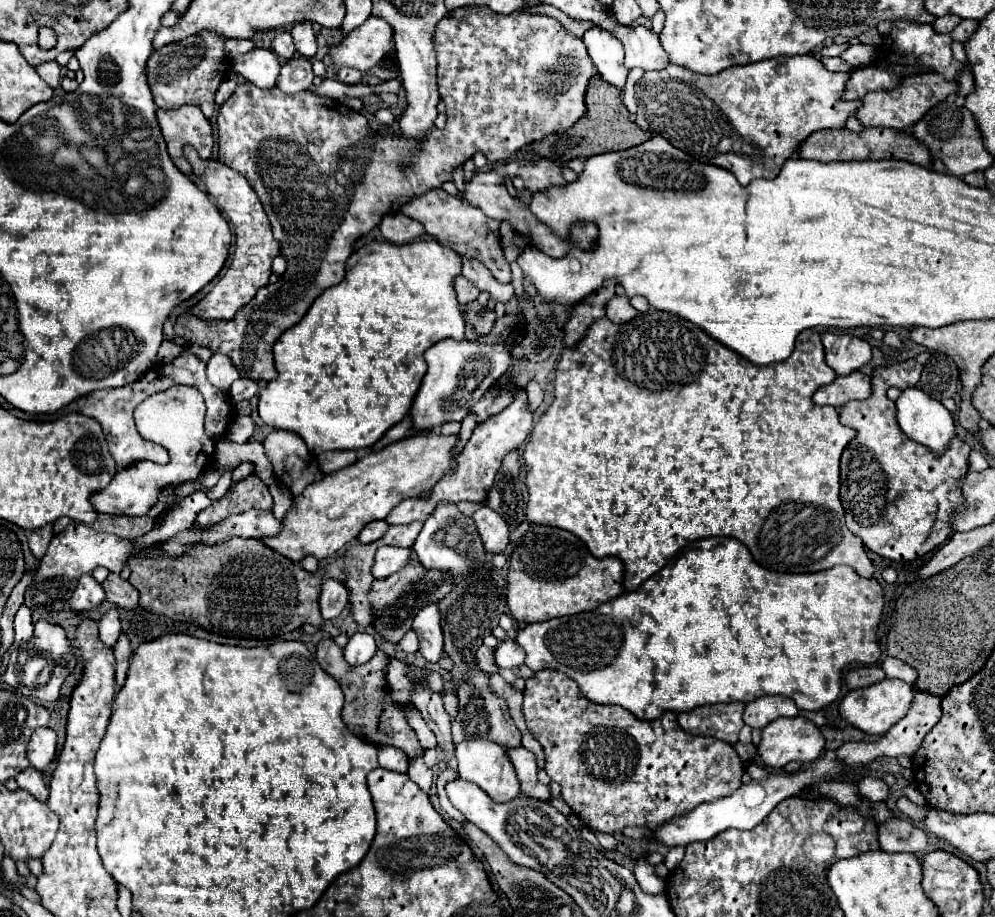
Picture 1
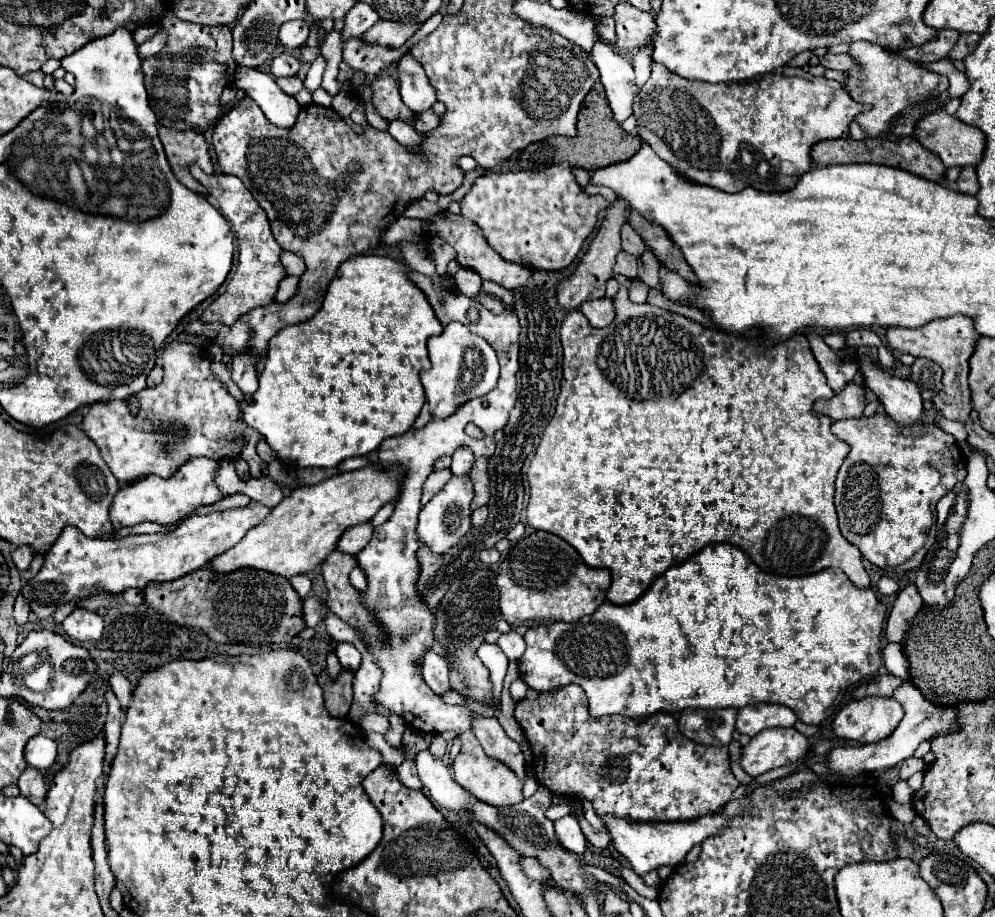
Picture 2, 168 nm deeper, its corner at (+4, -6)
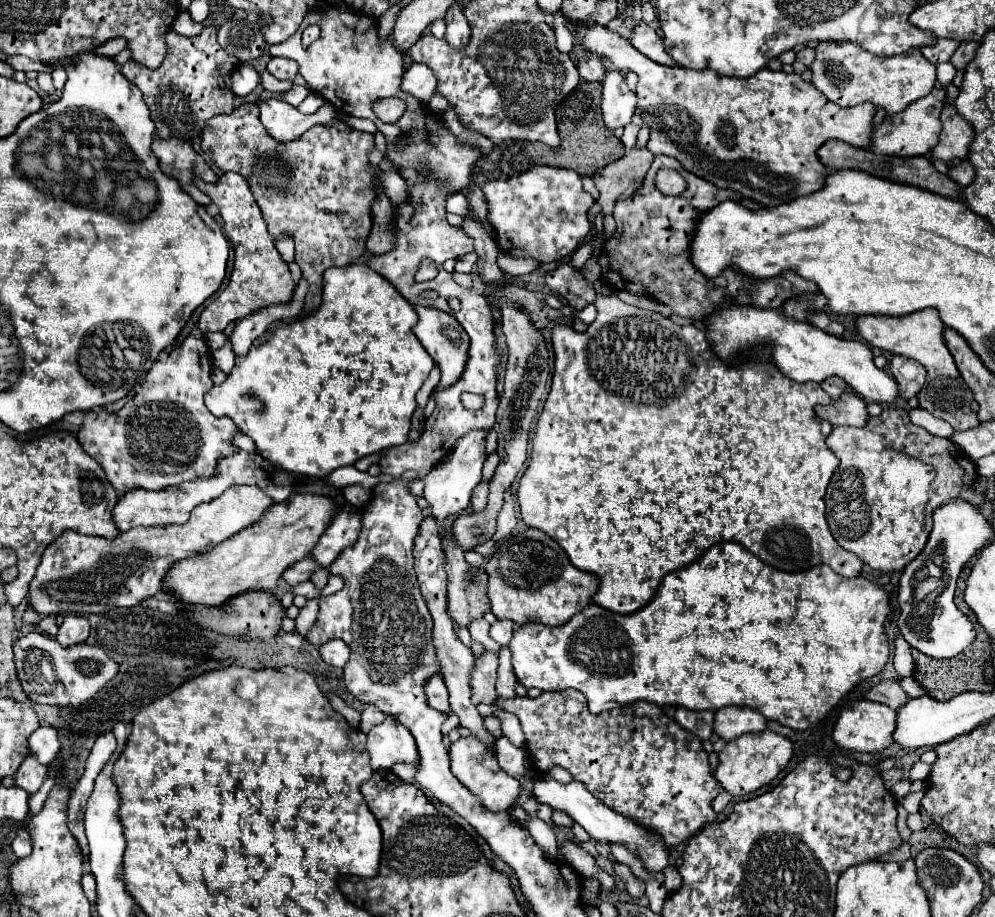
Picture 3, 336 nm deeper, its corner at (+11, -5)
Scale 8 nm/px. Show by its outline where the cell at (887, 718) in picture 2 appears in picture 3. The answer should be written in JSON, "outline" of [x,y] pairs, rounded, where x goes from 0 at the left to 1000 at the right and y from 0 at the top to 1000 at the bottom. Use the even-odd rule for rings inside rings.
{"outline":[[[864,763],[844,776],[838,798],[836,798],[836,807],[848,818],[876,822],[876,820],[886,820],[896,811],[898,796],[901,796],[901,776],[898,774],[892,774],[890,770],[884,770],[884,768],[878,768],[872,763]]]}

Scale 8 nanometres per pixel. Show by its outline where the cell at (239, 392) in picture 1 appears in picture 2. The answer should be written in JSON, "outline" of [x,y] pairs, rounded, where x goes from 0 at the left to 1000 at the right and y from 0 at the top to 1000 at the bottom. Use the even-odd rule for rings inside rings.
{"outline":[[[248,385],[234,387],[234,415],[244,426],[244,431],[254,431],[258,424],[258,402],[256,396],[252,396],[252,389]]]}

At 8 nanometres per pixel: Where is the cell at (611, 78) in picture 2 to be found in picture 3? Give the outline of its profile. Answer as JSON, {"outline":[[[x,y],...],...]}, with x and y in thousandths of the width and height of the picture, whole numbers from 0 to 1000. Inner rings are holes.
{"outline":[[[611,79],[605,89],[605,126],[613,142],[633,135],[639,120],[639,103],[627,89],[623,79]]]}

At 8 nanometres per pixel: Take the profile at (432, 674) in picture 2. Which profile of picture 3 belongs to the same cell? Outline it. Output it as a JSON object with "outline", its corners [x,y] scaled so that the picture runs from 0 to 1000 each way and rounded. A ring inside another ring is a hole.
{"outline":[[[434,737],[428,746],[428,759],[430,759],[430,768],[434,772],[438,772],[440,776],[452,776],[452,766],[450,766],[450,752],[448,746],[442,737]]]}

